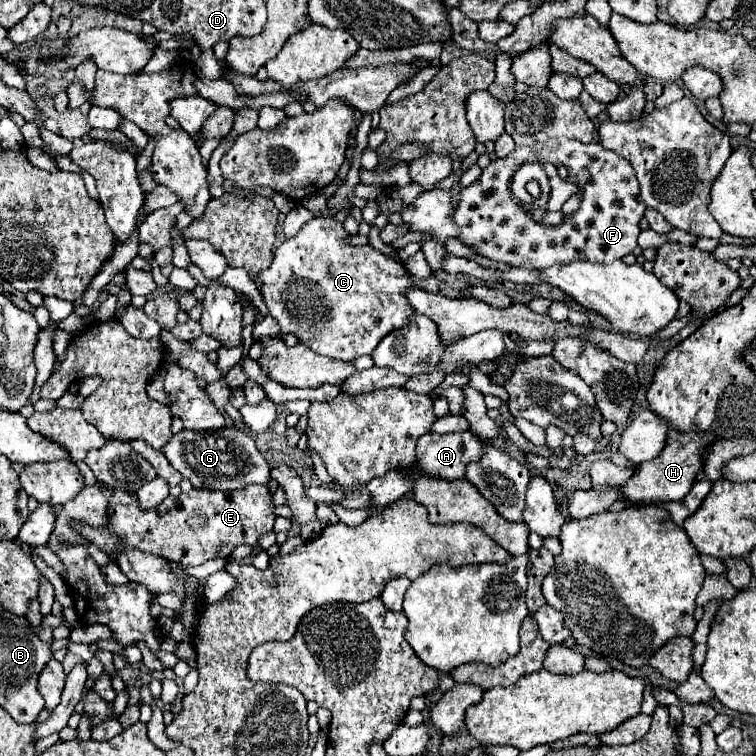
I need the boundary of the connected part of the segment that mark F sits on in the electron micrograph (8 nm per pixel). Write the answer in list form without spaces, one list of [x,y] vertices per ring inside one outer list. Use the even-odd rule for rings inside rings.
[[[551,139],[541,145],[541,163],[549,161],[567,167],[571,181],[575,181],[581,191],[579,209],[559,227],[533,221],[511,193],[511,177],[527,161],[539,161],[535,149],[517,147],[509,157],[491,161],[481,177],[461,191],[455,223],[461,227],[463,243],[491,261],[525,269],[545,269],[555,263],[571,263],[577,259],[613,263],[637,247],[637,235],[641,231],[639,221],[645,205],[639,195],[635,173],[623,157],[603,149],[601,143],[585,145],[573,139]]]

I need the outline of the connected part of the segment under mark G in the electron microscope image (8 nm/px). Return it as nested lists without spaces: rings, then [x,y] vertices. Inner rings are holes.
[[[223,427],[215,431],[187,431],[173,435],[173,439],[163,447],[169,463],[191,481],[195,489],[227,489],[237,491],[247,485],[267,485],[271,481],[269,467],[263,465],[263,455],[257,451],[253,439],[235,439],[235,437],[251,437],[239,427]],[[243,469],[251,469],[247,473]]]

